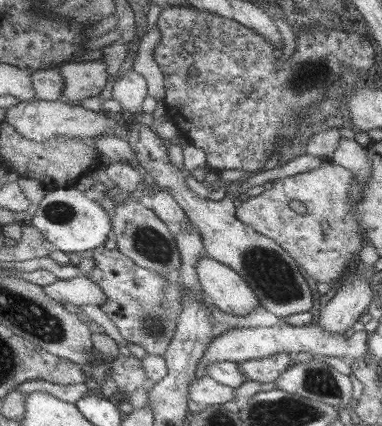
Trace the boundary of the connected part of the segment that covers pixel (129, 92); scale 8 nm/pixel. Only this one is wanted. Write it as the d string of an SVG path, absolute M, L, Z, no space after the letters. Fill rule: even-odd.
M134 70L124 73L116 82L113 98L121 103L128 112L142 108L145 98L149 96L149 85L143 75Z

